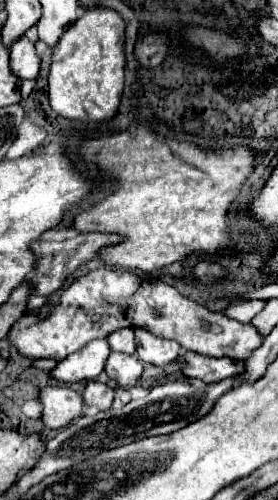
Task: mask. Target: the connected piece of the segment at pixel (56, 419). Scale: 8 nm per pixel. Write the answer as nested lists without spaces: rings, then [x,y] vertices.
[[[46,387],[40,393],[44,403],[44,423],[54,429],[70,425],[76,417],[84,415],[84,399],[68,387]]]

